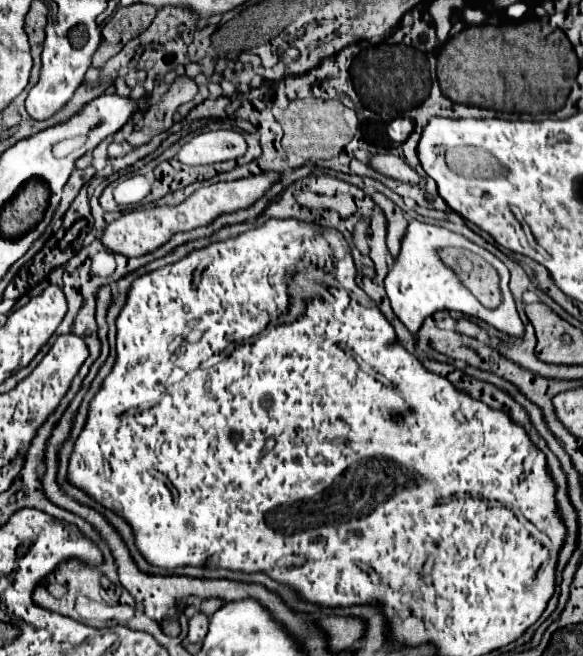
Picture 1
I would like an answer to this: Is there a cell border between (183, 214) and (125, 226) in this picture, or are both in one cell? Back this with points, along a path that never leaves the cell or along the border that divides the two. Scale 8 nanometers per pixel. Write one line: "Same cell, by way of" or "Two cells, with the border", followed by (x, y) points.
Same cell, by way of (181, 220), (165, 228)

